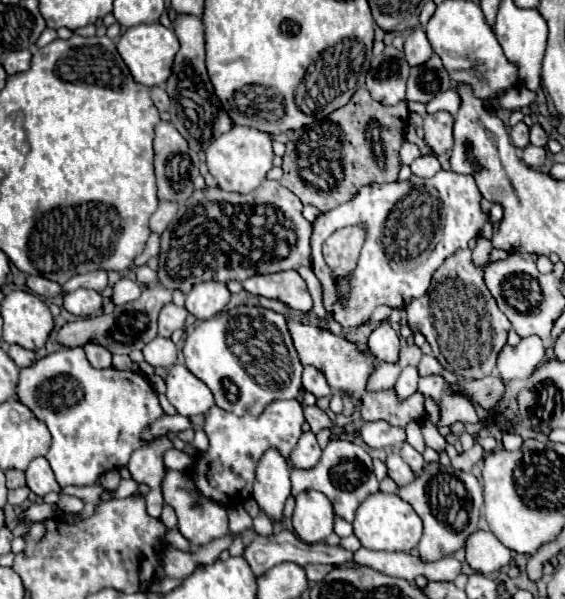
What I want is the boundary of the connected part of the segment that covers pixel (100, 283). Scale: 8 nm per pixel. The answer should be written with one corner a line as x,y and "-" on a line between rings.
96,270
96,272
88,272
88,274
76,274
72,276
64,286
62,286
62,294
74,292
78,288
88,288
88,290
96,290
102,292
108,286
108,278
104,270

